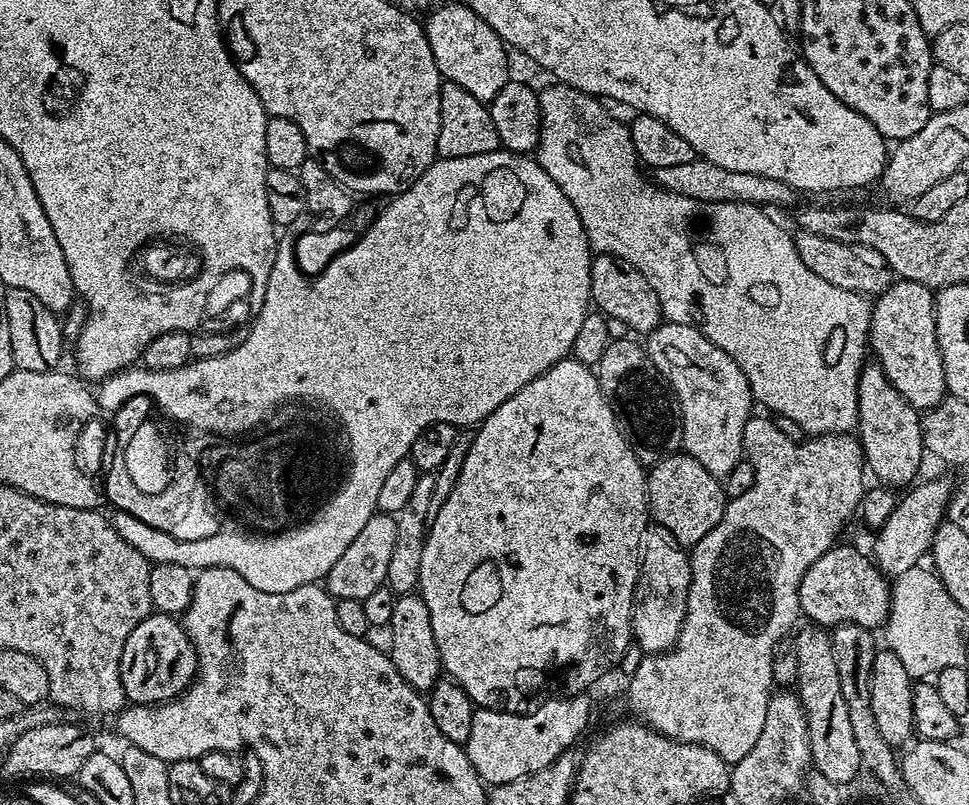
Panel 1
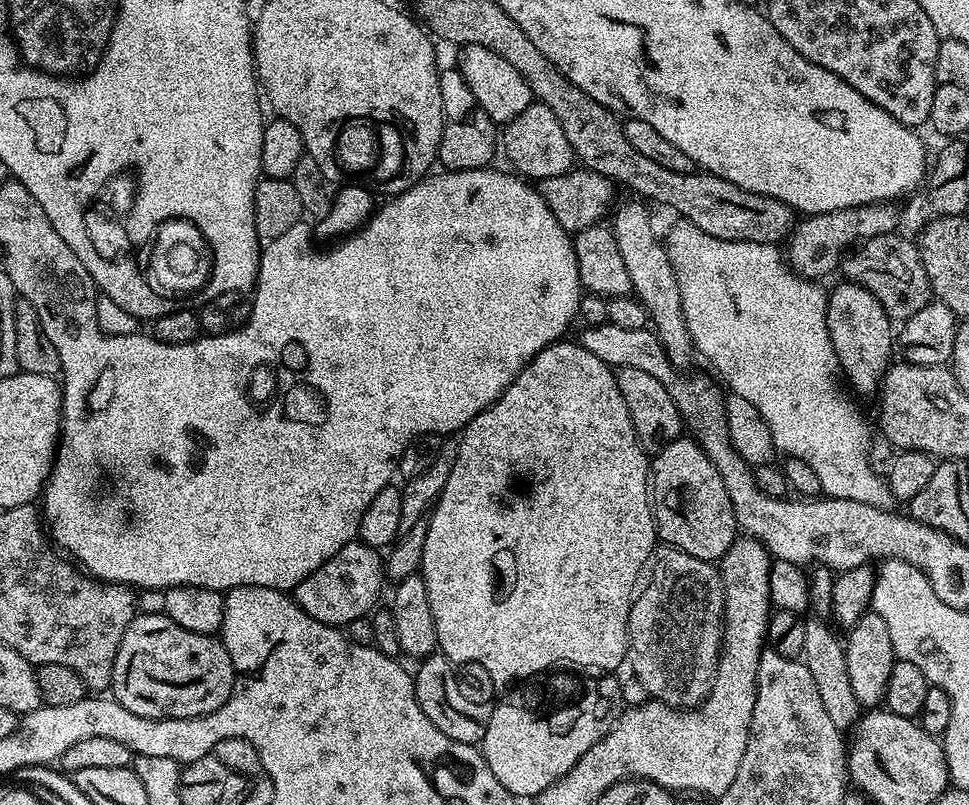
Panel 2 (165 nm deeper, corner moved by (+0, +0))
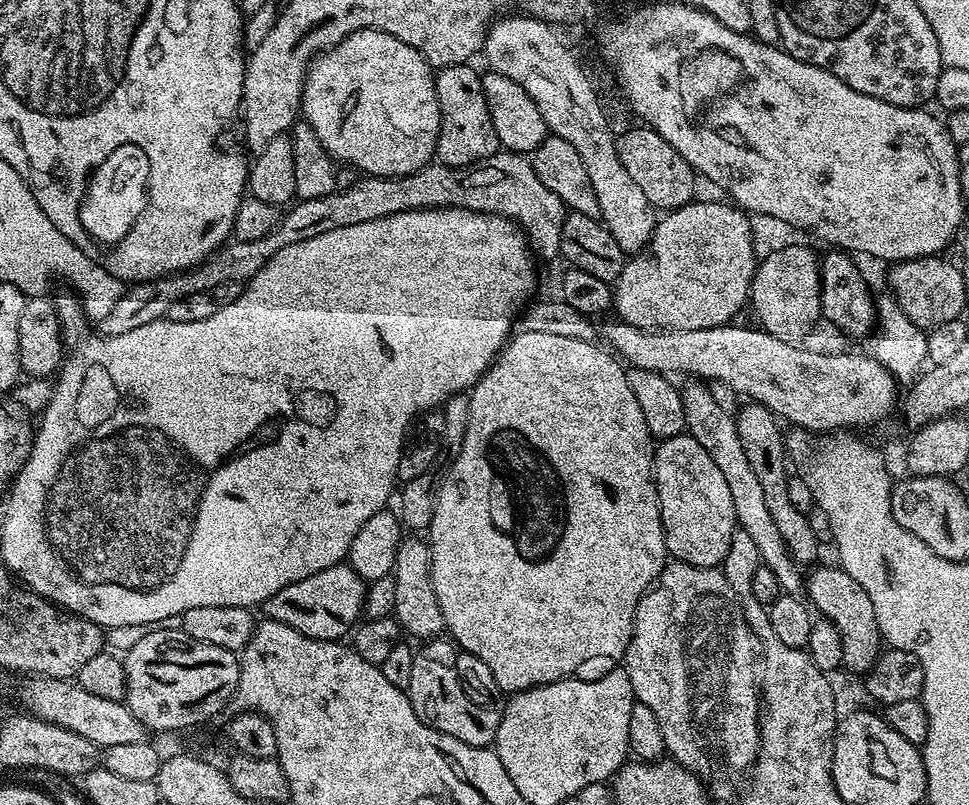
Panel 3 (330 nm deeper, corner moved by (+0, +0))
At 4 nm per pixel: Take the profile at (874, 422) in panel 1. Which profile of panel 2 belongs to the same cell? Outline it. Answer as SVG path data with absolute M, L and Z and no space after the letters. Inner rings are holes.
M840 282L836 289L828 292L826 326L830 330L839 371L858 391L875 393L894 360L894 321L886 314L882 302L862 286Z

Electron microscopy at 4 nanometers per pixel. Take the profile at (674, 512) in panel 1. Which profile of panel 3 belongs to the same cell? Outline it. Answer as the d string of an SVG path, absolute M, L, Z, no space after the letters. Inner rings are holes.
M681 434L655 445L652 471L660 499L664 546L672 560L699 568L720 568L738 530L730 486L710 454L693 436Z

